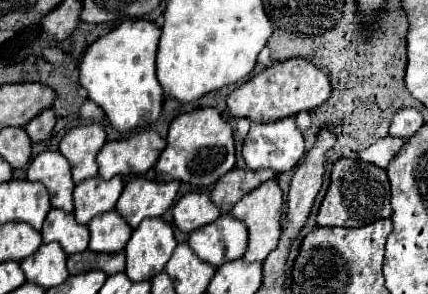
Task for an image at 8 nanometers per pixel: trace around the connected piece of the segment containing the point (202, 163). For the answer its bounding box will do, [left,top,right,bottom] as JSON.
[155,108,235,186]

